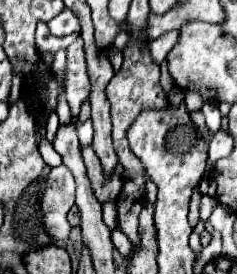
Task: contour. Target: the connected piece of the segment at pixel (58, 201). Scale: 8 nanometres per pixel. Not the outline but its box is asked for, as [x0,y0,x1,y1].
[42,166,76,240]

